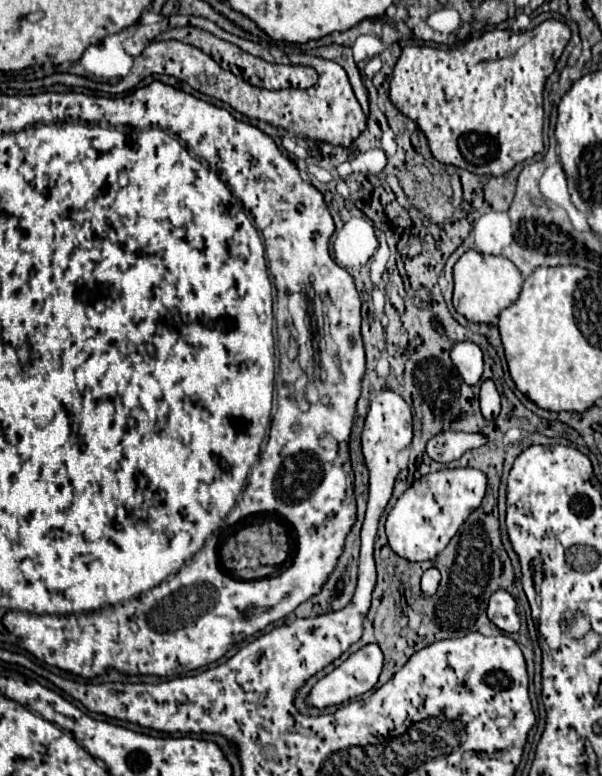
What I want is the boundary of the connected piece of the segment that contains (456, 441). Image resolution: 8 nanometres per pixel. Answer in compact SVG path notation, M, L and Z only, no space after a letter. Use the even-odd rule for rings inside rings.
M442 432L438 436L434 436L428 446L426 452L434 462L452 462L456 458L460 458L460 454L472 450L472 448L480 448L484 442L488 442L488 436L482 432L470 434L470 432Z

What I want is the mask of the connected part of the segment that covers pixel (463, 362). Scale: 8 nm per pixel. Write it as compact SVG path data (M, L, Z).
M456 342L452 346L452 362L466 384L478 384L482 376L482 350L474 342Z

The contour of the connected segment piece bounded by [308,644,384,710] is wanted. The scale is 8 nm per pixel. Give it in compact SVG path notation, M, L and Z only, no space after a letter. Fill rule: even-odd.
M368 644L368 646L360 648L350 658L346 658L338 668L334 668L330 674L326 674L324 678L320 678L314 684L314 688L308 694L308 706L322 710L322 708L328 708L328 706L338 706L342 702L348 702L350 698L362 696L364 692L374 688L374 684L378 682L378 676L382 672L382 662L384 662L384 654L382 654L380 646Z

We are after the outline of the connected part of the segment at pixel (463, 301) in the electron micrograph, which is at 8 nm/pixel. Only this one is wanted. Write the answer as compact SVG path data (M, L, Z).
M476 250L464 252L454 264L454 308L466 320L476 324L490 324L500 310L510 306L522 290L520 270L504 256L486 256Z

